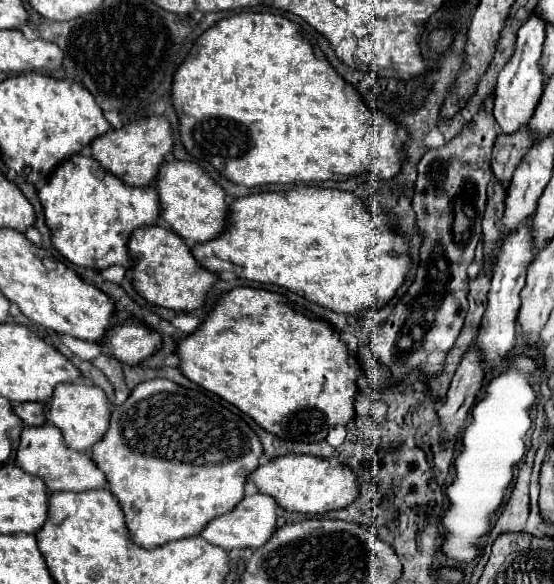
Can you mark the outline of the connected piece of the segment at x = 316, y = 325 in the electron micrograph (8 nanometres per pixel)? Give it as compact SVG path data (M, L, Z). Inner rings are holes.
M236 287L232 291L226 291L222 293L218 299L216 299L216 305L214 309L206 315L206 319L200 323L200 327L186 335L184 339L178 341L176 345L176 355L180 359L180 373L190 379L192 383L212 391L214 395L218 395L220 399L232 403L234 407L238 407L242 413L246 413L248 417L252 417L264 431L280 437L280 439L288 439L288 441L306 441L306 443L312 443L312 441L322 441L326 439L328 435L328 429L334 427L334 425L346 425L352 417L354 417L354 395L356 395L356 379L358 375L362 375L360 371L360 363L348 355L348 347L342 343L340 339L340 333L336 333L326 321L320 321L320 319L308 319L304 317L302 313L296 313L294 309L290 309L286 305L286 299L278 293L272 293L272 291L266 291L266 289L252 289L252 287Z

